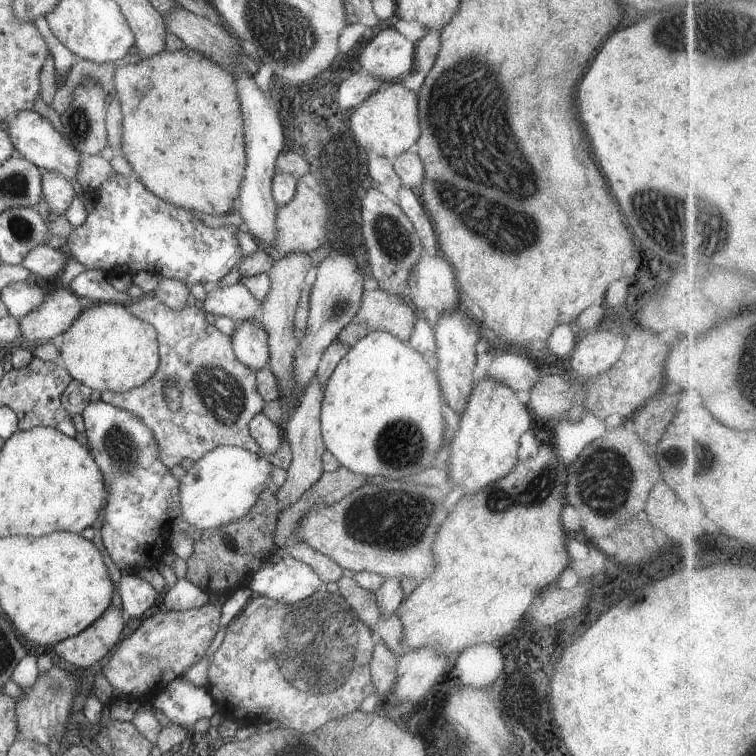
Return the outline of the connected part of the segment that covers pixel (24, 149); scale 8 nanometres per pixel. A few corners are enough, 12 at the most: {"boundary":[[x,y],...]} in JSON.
{"boundary":[[34,110],[6,121],[14,150],[74,188],[80,152]]}

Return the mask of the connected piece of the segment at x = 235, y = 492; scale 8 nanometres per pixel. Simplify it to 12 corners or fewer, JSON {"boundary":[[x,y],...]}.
{"boundary":[[222,445],[180,478],[180,515],[206,530],[242,520],[272,463]]}

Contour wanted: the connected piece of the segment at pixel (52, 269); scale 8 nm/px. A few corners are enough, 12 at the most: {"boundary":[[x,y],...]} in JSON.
{"boundary":[[32,248],[22,266],[44,280],[62,278],[66,249]]}

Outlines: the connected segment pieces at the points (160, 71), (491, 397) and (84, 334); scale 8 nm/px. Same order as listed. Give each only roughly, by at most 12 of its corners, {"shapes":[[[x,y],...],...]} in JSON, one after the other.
{"shapes":[[[188,47],[116,62],[122,152],[158,198],[236,210],[232,73]],[[506,384],[474,386],[450,480],[474,496],[514,472],[534,420]],[[92,302],[51,342],[98,394],[141,387],[159,365],[156,329]]]}

